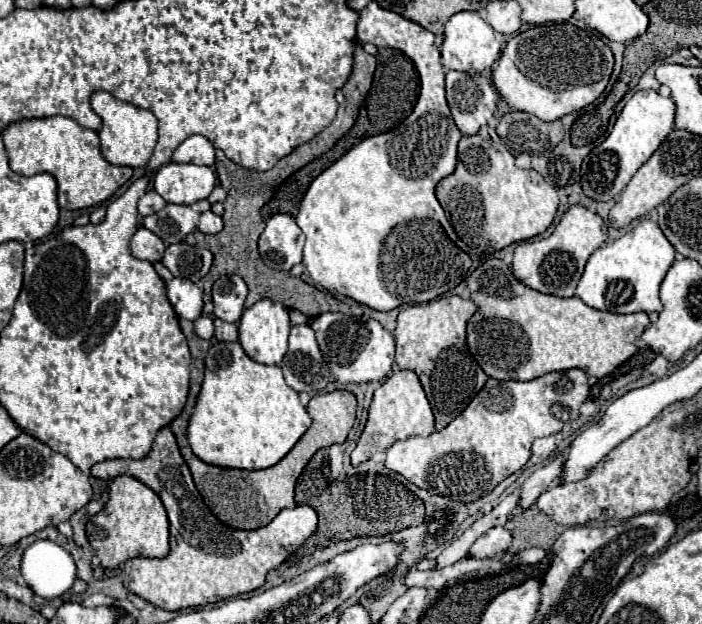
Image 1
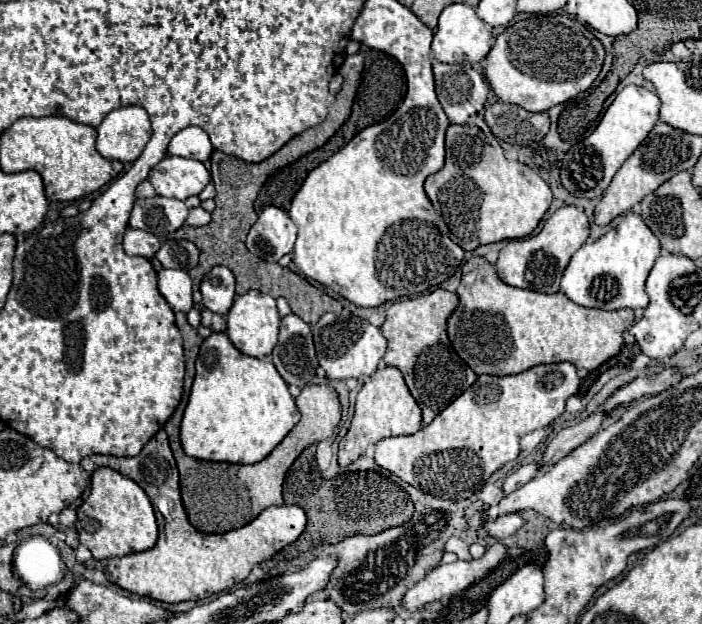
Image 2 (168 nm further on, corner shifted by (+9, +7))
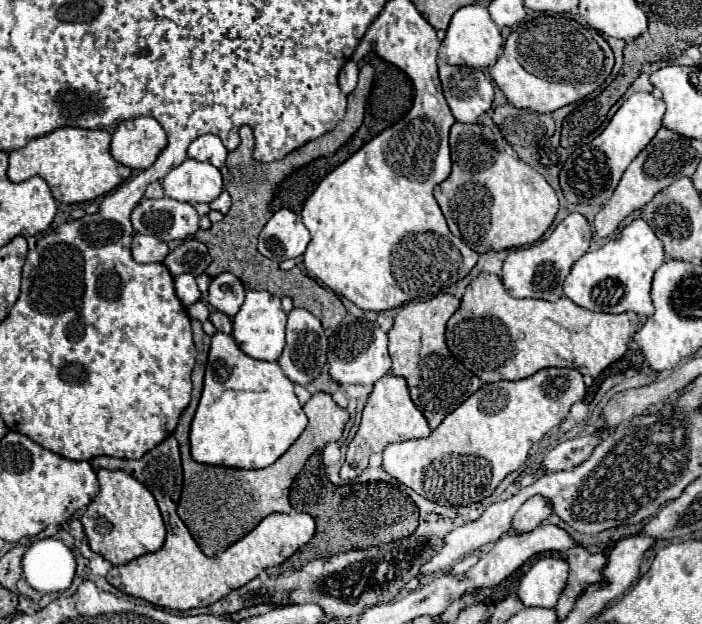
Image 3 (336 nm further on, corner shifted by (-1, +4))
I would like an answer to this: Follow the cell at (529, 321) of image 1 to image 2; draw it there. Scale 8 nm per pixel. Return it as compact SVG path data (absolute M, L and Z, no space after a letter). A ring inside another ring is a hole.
M472 256L462 266L462 282L458 286L458 296L460 296L460 304L448 320L448 336L450 336L452 348L478 376L480 374L492 374L492 376L520 374L532 366L550 364L550 362L570 362L576 368L596 370L608 358L620 352L624 344L622 334L634 324L634 310L630 308L612 310L612 312L598 310L598 308L584 308L572 302L562 292L542 294L542 292L510 286L498 278L496 268L482 256Z

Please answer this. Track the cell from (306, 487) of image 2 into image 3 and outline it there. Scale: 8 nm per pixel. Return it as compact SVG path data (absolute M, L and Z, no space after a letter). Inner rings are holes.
M316 451L298 473L290 489L290 505L296 511L310 513L316 521L316 533L308 545L294 553L278 571L300 569L312 559L328 559L336 553L352 549L368 549L386 545L412 535L418 527L418 507L398 487L388 483L348 483L334 487L322 462L322 451Z

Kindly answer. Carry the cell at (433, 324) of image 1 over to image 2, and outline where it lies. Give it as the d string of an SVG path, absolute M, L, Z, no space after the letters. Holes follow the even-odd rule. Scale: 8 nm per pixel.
M436 288L430 294L422 294L416 298L406 298L392 302L388 306L386 322L382 324L382 334L388 340L388 350L384 354L384 362L396 366L418 406L422 408L422 424L428 426L446 406L450 406L468 386L478 378L452 350L446 322L450 314L456 310L460 298L454 292Z

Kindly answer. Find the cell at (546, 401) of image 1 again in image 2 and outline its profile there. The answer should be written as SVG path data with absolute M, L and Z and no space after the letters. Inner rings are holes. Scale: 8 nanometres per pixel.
M570 362L540 364L516 376L478 376L462 396L416 434L380 440L376 464L436 498L470 498L498 468L518 458L520 436L562 416L566 400L580 385L576 366Z

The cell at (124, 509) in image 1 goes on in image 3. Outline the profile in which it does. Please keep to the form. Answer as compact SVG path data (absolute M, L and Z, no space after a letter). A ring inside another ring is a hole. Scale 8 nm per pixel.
M100 469L98 483L98 497L86 507L84 515L80 517L90 549L108 559L112 565L126 565L144 553L158 551L164 543L166 529L152 493L124 471Z

